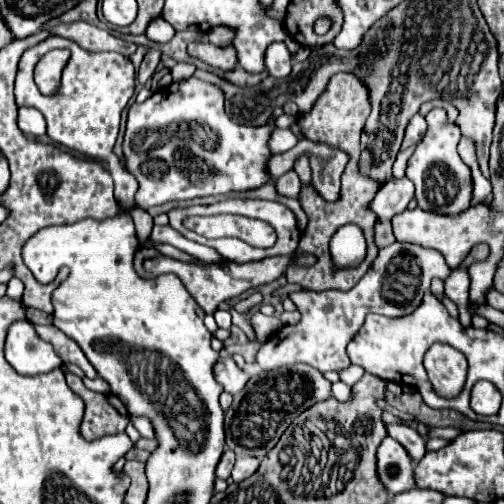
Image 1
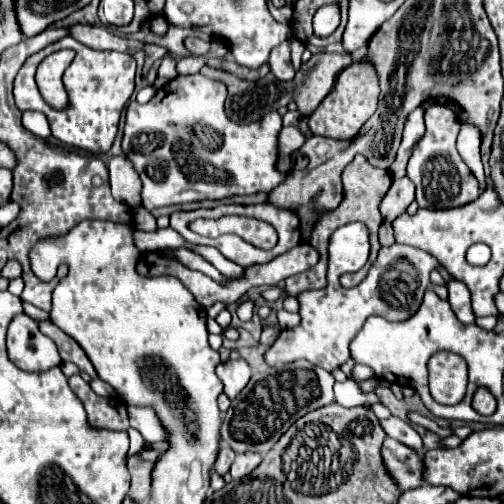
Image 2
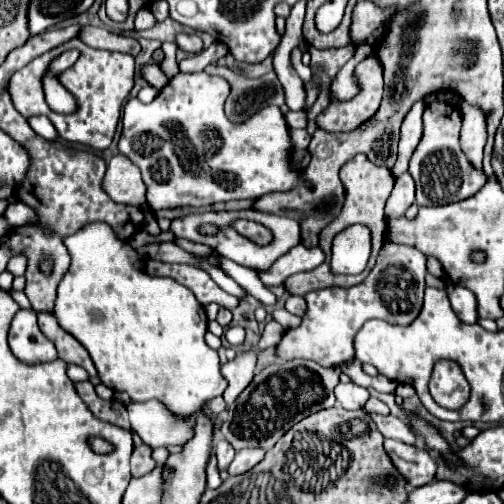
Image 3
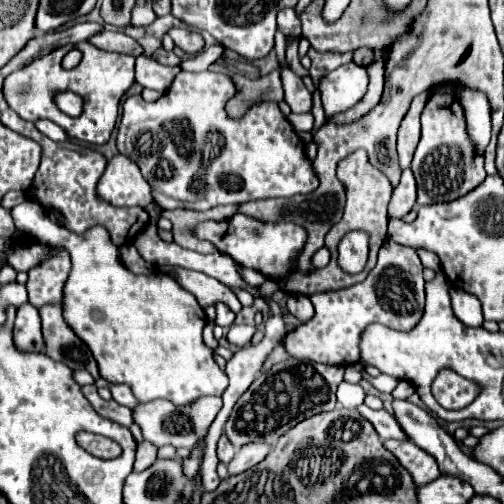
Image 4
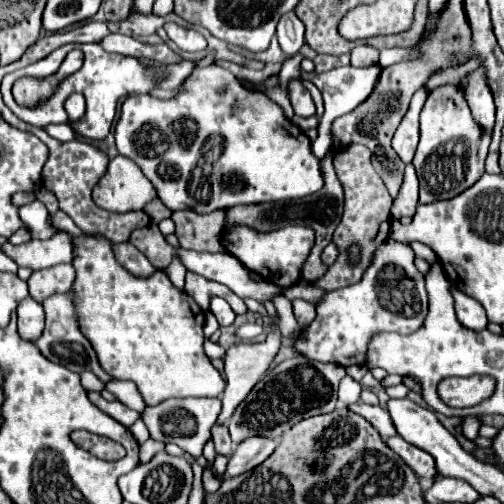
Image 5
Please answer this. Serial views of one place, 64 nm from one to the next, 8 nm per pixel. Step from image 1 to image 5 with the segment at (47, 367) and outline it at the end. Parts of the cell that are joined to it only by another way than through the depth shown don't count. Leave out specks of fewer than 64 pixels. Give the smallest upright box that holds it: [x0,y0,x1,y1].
[18,296,44,340]

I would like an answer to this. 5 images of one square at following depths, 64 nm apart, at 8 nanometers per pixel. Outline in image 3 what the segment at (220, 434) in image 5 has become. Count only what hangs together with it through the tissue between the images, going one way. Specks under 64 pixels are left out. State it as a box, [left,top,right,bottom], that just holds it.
[216,440,234,470]

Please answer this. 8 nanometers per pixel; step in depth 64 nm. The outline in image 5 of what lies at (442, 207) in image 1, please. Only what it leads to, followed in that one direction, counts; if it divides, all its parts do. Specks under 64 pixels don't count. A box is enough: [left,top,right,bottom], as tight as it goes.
[412,84,492,204]

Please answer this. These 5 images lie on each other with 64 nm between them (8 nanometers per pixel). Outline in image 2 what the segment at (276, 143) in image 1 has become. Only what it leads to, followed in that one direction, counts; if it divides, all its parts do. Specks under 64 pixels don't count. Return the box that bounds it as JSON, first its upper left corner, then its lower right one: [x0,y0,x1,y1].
[280,126,306,154]

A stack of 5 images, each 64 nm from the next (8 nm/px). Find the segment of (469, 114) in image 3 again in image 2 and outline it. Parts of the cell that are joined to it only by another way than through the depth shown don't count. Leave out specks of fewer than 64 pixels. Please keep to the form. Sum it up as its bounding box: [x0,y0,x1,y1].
[458,112,486,188]

